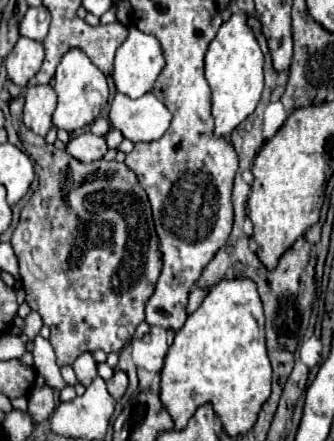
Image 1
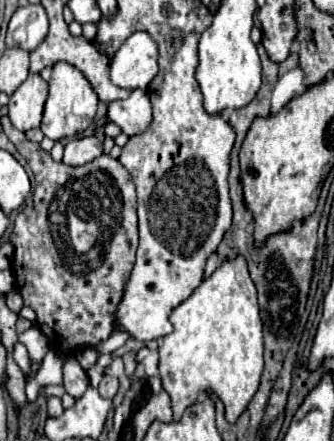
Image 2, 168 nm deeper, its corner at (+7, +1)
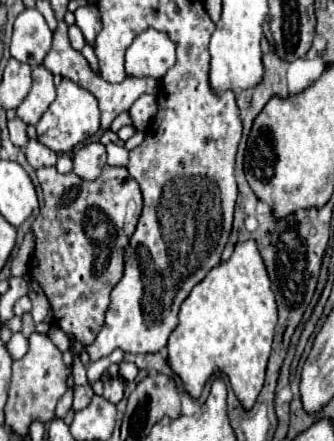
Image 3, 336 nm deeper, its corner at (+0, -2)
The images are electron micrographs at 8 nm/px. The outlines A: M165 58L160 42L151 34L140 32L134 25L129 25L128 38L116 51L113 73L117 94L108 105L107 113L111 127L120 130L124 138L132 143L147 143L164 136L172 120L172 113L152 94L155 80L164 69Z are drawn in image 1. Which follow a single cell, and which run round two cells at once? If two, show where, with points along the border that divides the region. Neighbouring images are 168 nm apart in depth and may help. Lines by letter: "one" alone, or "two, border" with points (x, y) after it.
A: two, border (150, 91), (134, 98), (124, 93), (118, 93)

